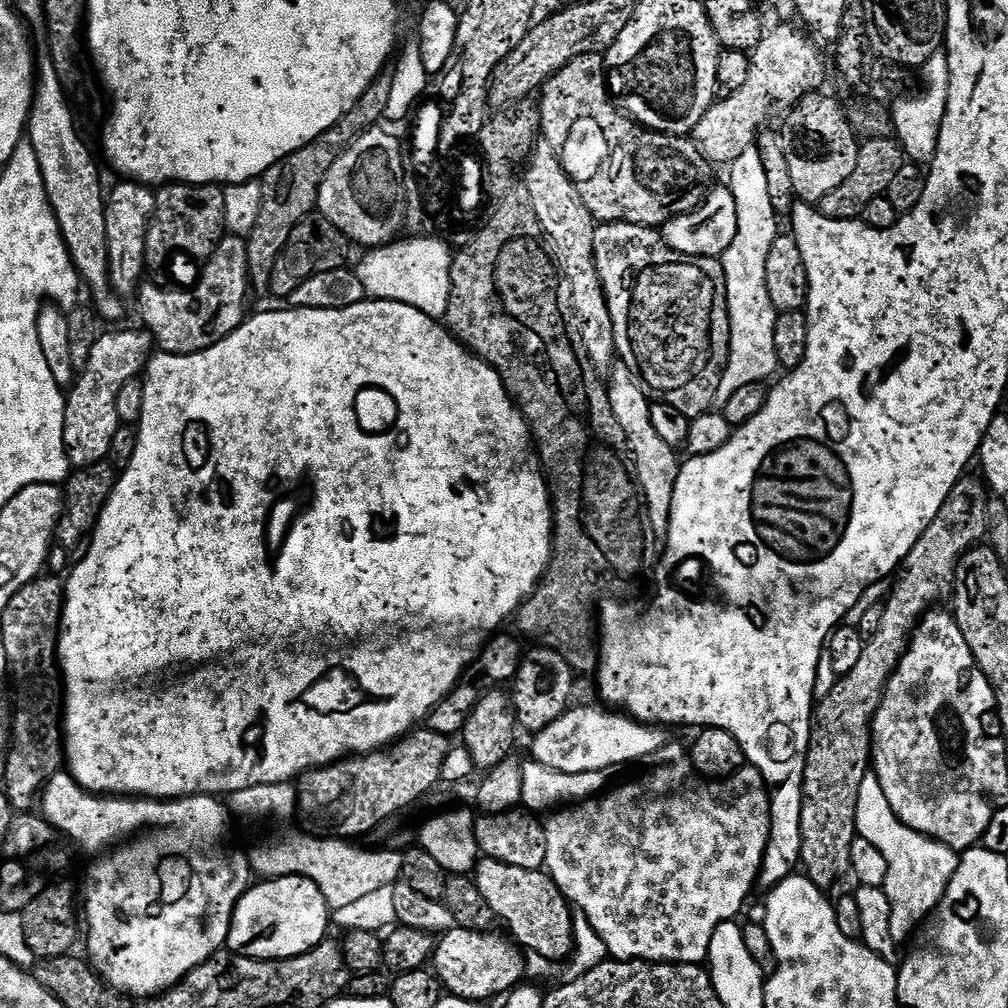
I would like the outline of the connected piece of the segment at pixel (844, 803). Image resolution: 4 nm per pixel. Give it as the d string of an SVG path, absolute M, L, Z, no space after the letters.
M965 475L954 486L954 490L950 490L950 494L946 498L946 502L942 502L942 506L938 510L938 514L934 514L934 522L930 522L930 526L926 526L926 530L922 534L922 538L918 538L918 542L914 542L914 546L910 550L910 554L906 554L904 563L900 565L894 576L894 583L891 592L888 593L883 601L884 609L882 610L882 622L878 622L878 630L874 630L874 634L867 637L862 654L858 658L854 670L850 670L850 674L839 677L834 686L834 690L830 690L830 694L826 694L826 698L822 698L812 709L812 729L810 730L810 742L808 743L808 753L806 754L806 762L804 763L804 785L802 786L802 814L801 814L801 830L802 834L802 850L800 851L800 864L802 865L803 875L808 877L810 882L814 882L814 886L825 890L831 890L836 883L845 875L849 875L852 866L852 843L858 838L856 830L856 806L858 804L858 790L862 786L862 778L869 775L870 761L872 759L872 719L878 710L878 706L884 697L884 688L888 685L888 680L895 672L897 665L900 664L900 657L908 650L908 642L912 638L912 629L919 624L920 619L925 612L935 609L940 599L947 597L952 590L952 583L956 580L956 567L962 558L962 554L966 554L971 548L977 547L988 535L988 503L986 497L986 488L983 483L975 475Z

